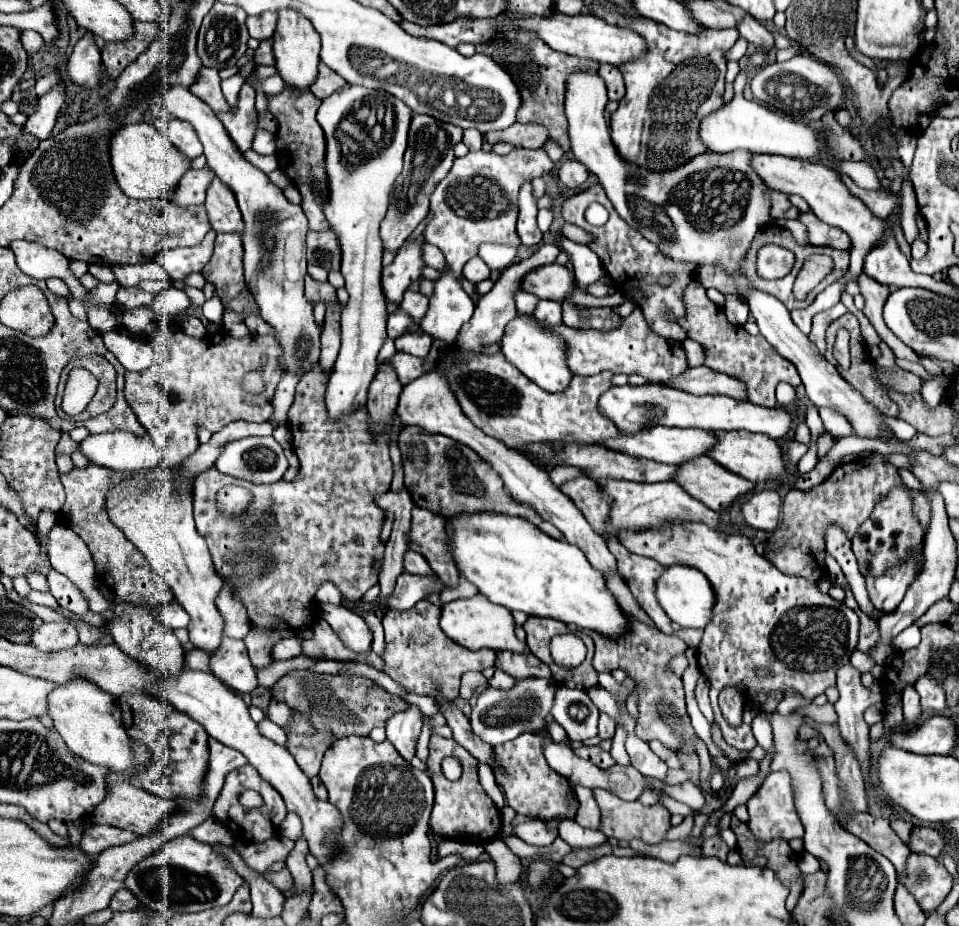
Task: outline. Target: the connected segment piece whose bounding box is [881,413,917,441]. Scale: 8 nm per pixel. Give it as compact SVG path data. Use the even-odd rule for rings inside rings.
M881 413L881 417L894 436L900 441L908 441L917 434L914 427L901 419L891 418L883 413Z

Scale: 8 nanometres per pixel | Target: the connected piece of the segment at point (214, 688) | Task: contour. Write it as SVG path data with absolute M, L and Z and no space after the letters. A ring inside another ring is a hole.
M183 670L183 674L173 678L171 684L165 688L165 698L171 700L177 710L187 712L189 718L199 722L209 736L217 738L225 746L239 750L249 760L249 764L259 772L259 776L263 776L263 780L267 780L283 796L287 812L293 812L301 818L309 850L319 860L319 864L325 864L335 856L335 848L325 844L325 836L329 832L341 830L341 812L333 804L323 802L313 794L309 778L301 772L301 768L297 766L297 762L293 760L293 756L285 746L279 746L273 740L259 734L257 724L251 720L247 704L241 700L239 694L233 694L223 682L219 682L211 674Z

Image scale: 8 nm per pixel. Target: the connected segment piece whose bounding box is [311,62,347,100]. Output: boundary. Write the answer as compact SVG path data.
M321 62L321 66L319 66L319 76L317 76L317 80L315 80L315 84L311 86L311 92L317 96L317 98L327 98L327 96L331 96L335 90L339 90L339 88L343 88L347 82L341 78L341 76L337 76L337 72L333 72L329 66L325 66L323 62Z

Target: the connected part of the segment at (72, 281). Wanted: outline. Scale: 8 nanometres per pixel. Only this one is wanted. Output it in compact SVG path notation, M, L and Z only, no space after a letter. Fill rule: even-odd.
M15 240L9 248L15 252L17 266L23 274L35 280L47 280L51 276L57 276L71 288L73 298L83 300L87 296L87 290L73 276L73 272L69 270L69 260L61 252L25 240Z

